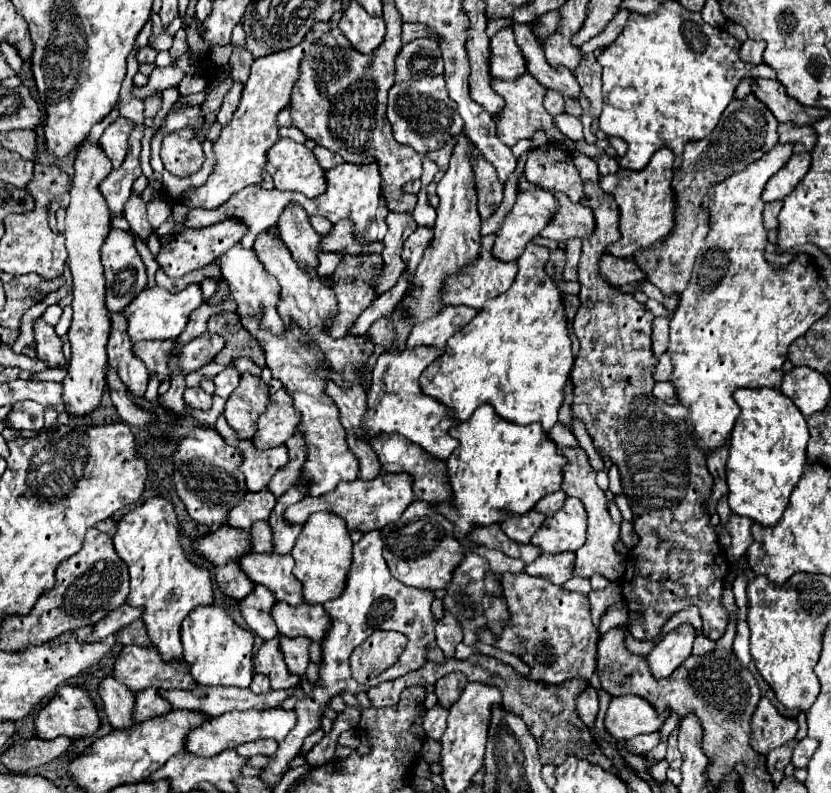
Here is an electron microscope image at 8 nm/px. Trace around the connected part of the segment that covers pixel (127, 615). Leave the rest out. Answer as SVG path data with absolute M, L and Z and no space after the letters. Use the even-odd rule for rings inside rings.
M122 604L122 608L116 608L114 612L110 612L110 616L106 616L106 620L102 620L102 624L94 626L90 640L104 640L108 634L116 634L118 630L122 630L124 626L128 626L130 622L140 618L142 610L144 608L134 608L130 604Z

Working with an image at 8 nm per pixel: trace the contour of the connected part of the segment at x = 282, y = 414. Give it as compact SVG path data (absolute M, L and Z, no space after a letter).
M286 388L270 394L268 410L258 418L258 436L254 436L254 444L258 448L270 448L284 444L300 424L300 412L294 410L292 398Z

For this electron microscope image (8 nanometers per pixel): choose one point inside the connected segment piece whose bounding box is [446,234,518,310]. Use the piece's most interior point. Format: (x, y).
(490, 277)

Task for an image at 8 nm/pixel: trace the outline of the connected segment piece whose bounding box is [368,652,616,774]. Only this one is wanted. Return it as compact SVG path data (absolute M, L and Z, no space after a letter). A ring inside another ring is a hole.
M474 652L466 660L444 658L442 664L428 662L426 666L422 666L422 668L418 668L414 672L408 672L402 678L396 678L396 680L390 680L390 682L382 682L382 684L378 684L378 686L368 690L368 700L370 700L370 704L380 704L380 708L396 706L402 688L408 688L408 686L414 686L414 684L420 684L420 686L434 684L438 678L450 674L452 670L460 670L462 674L468 676L470 682L484 682L484 684L492 684L492 686L502 688L504 704L508 706L508 712L514 714L514 716L520 716L526 722L528 730L534 734L542 764L552 764L554 762L556 766L560 766L566 760L566 756L570 754L570 750L572 750L572 754L586 756L588 760L594 760L602 768L606 768L606 770L616 774L614 764L600 752L598 742L592 738L588 726L580 720L580 716L576 712L576 698L588 688L588 680L582 680L582 678L566 680L562 684L552 684L552 686L536 684L536 682L526 680L526 676L518 674L510 664L498 662L496 658L486 656L482 652Z

